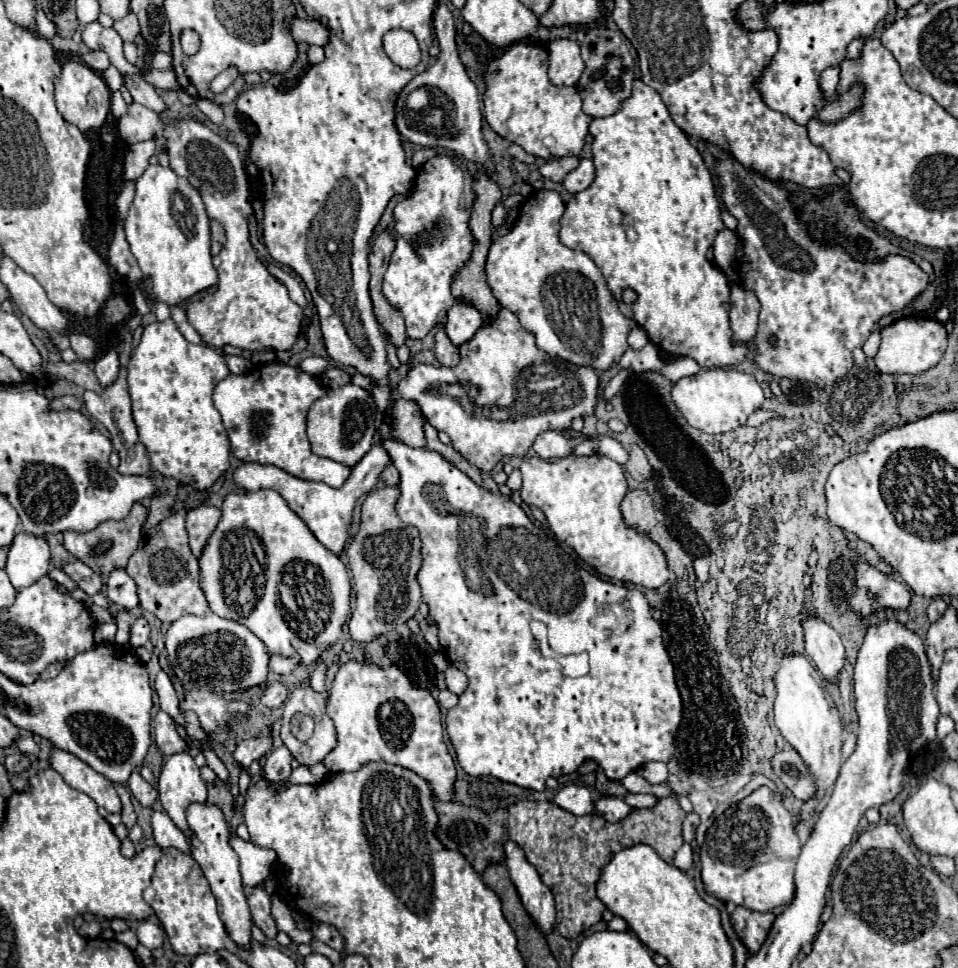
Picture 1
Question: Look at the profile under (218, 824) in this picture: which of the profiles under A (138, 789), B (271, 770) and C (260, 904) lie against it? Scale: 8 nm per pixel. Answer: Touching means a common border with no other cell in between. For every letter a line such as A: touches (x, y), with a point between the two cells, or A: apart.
A: apart
B: apart
C: touches (249, 908)

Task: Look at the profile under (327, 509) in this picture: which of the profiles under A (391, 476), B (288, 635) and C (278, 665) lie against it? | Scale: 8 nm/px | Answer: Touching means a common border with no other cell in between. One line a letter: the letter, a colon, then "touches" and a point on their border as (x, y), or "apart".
A: touches (382, 471)
B: touches (297, 515)
C: apart

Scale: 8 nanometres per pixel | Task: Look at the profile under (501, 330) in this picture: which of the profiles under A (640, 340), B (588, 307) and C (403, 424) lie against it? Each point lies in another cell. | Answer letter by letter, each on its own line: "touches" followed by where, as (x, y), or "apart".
A: apart
B: touches (532, 334)
C: touches (416, 403)

